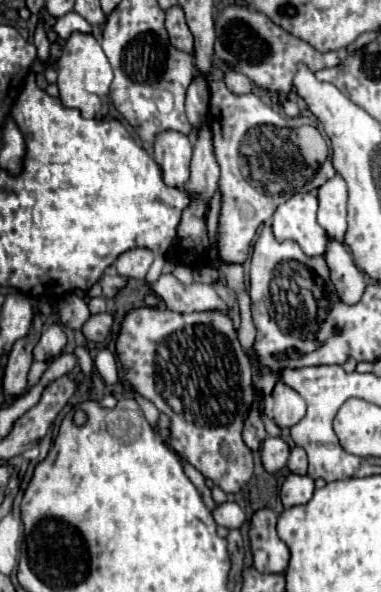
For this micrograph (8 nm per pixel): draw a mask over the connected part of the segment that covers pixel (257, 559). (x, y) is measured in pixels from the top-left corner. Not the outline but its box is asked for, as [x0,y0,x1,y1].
[251,508,289,574]

